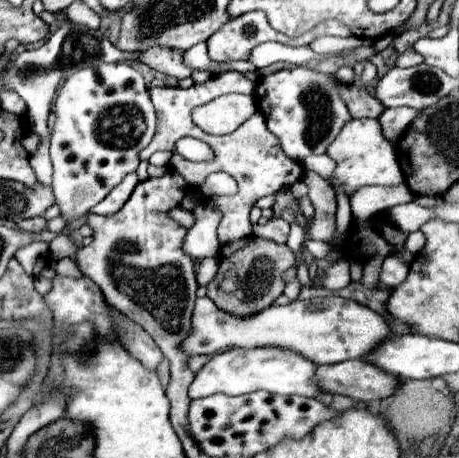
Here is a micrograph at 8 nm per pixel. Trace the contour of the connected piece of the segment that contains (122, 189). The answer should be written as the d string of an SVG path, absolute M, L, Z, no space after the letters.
M128 174L100 204L96 204L92 208L94 214L102 214L102 216L110 216L114 212L118 212L118 208L122 208L122 204L130 198L130 192L134 190L134 186L138 184L136 174Z

